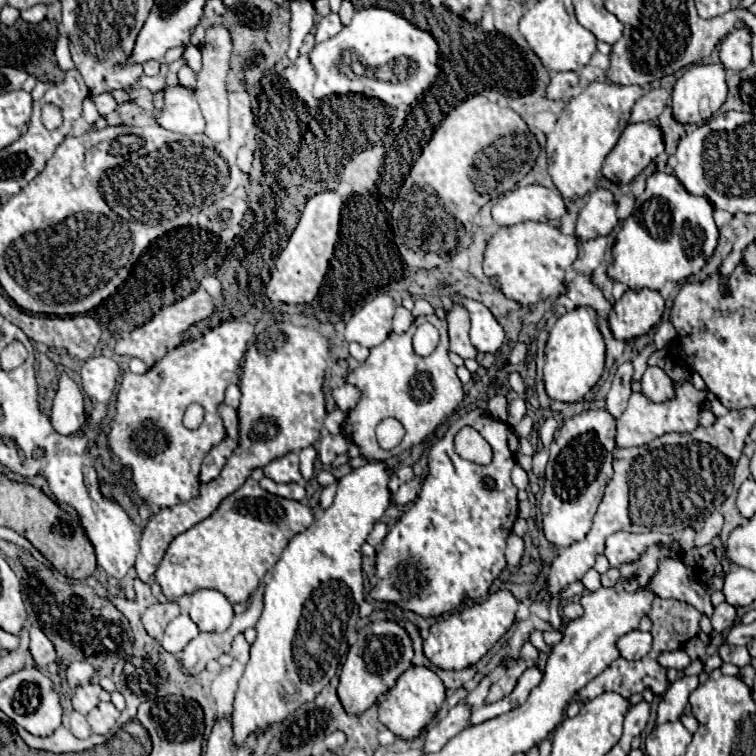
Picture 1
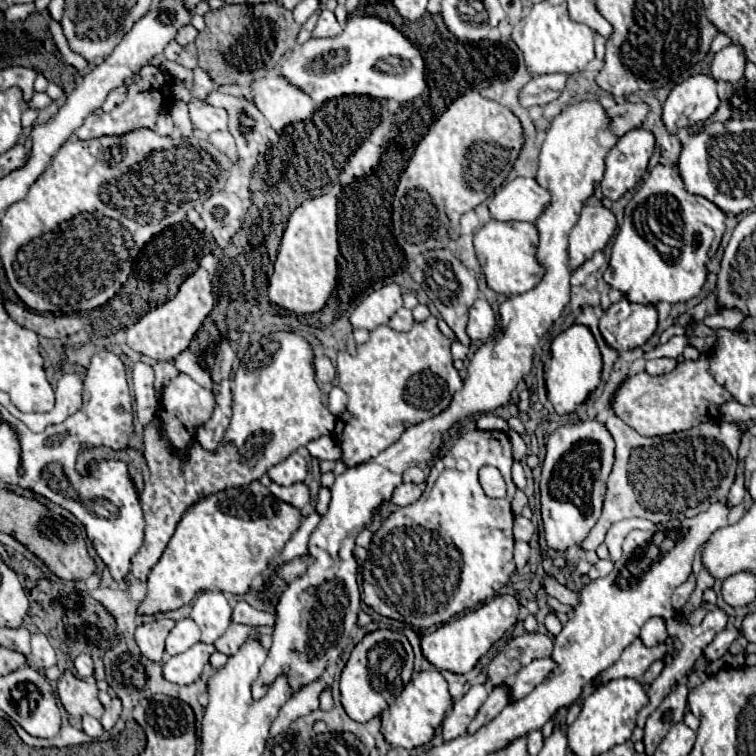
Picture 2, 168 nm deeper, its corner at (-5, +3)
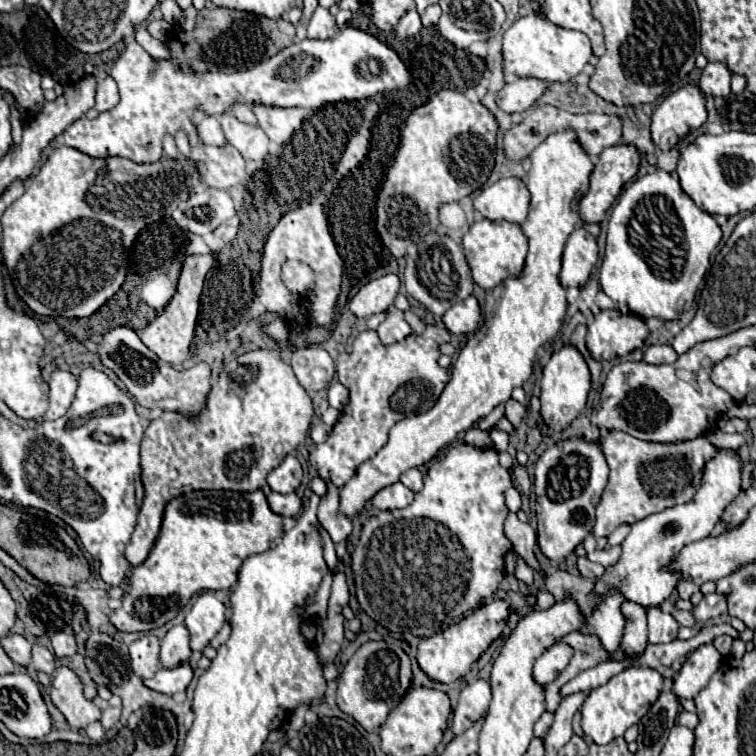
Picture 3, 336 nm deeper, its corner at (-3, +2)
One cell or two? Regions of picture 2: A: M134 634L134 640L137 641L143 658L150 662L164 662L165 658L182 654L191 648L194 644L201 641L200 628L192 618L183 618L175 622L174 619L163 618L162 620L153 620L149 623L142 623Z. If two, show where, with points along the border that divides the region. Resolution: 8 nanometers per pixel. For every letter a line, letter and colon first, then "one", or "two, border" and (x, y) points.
A: two, border (176, 622), (166, 635), (164, 652), (167, 656)

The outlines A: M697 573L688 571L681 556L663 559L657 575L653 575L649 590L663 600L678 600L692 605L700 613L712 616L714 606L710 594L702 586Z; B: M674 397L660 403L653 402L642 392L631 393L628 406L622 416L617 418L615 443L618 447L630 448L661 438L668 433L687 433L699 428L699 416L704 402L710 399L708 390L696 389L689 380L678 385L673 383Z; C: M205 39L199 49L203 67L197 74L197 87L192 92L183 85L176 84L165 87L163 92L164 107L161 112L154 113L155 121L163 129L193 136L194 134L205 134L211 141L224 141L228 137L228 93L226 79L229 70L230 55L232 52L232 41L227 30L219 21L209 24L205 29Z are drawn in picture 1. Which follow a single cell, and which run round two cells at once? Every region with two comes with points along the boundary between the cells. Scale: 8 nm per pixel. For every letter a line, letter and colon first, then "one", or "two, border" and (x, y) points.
A: one
B: one
C: two, border (193, 92), (195, 101), (205, 121), (205, 133)

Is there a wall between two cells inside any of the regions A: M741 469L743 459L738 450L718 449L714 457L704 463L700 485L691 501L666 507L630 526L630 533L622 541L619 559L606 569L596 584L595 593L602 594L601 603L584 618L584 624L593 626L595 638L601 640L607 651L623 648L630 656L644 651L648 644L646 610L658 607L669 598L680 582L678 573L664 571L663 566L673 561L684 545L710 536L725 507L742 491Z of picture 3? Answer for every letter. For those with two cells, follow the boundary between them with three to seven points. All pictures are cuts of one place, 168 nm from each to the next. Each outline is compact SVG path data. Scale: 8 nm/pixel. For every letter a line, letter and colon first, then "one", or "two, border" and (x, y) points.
A: two, border (646, 609), (638, 602), (627, 599), (620, 605), (620, 612), (624, 618), (620, 647)

